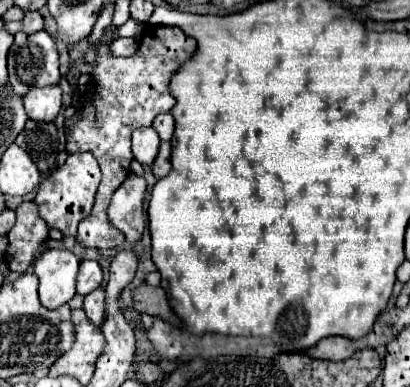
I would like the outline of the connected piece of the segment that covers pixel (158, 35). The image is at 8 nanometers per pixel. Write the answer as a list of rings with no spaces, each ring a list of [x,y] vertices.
[[[146,27],[140,37],[140,47],[132,57],[116,57],[110,51],[110,45],[98,43],[94,45],[96,61],[92,63],[92,85],[82,93],[80,101],[80,117],[72,115],[64,121],[66,149],[68,153],[92,153],[102,169],[102,183],[96,193],[96,203],[92,209],[92,217],[84,219],[78,225],[78,241],[84,247],[96,249],[114,249],[124,247],[124,235],[110,225],[108,221],[108,205],[112,193],[124,183],[130,173],[132,151],[130,151],[130,135],[134,129],[152,125],[154,117],[166,113],[174,107],[176,99],[170,93],[172,75],[196,53],[196,39],[182,33],[180,27]]]

